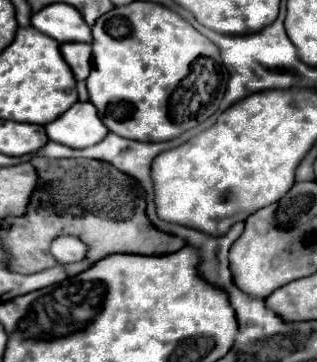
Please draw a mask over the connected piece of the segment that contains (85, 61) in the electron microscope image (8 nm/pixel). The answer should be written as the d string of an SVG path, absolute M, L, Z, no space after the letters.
M81 42L61 44L61 54L69 64L75 80L87 80L91 72L91 46Z

